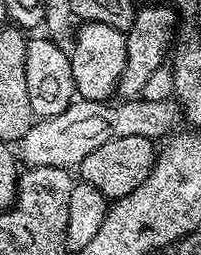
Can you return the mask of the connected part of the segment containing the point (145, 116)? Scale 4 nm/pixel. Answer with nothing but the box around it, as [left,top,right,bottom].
[20,99,184,170]

